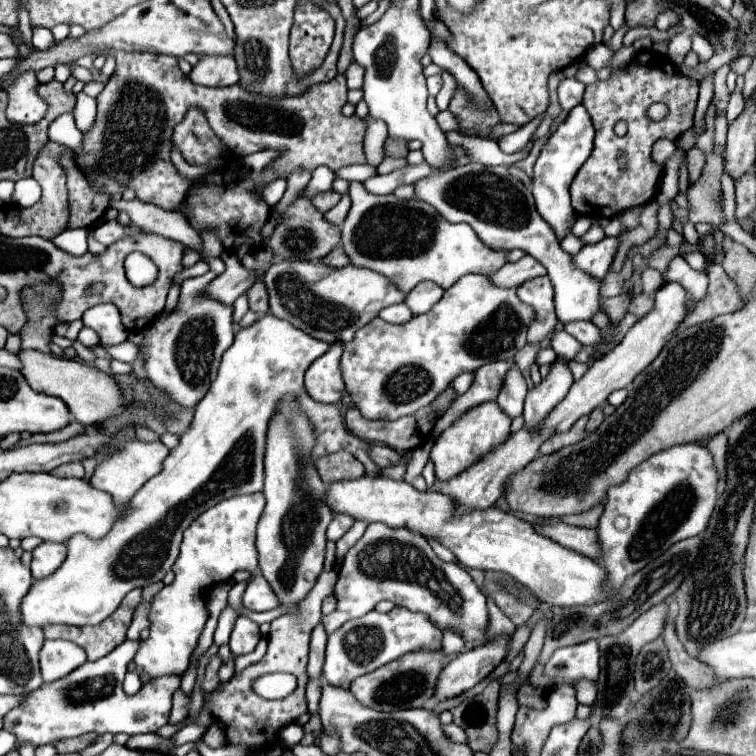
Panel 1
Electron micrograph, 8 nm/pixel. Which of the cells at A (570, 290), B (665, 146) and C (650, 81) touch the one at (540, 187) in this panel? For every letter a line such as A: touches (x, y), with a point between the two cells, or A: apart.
A: touches (541, 215)
B: apart
C: touches (585, 160)

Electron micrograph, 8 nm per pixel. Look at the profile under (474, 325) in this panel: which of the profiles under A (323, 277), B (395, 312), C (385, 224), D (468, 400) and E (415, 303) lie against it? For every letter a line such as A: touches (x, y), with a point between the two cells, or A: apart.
A: touches (359, 329)
B: touches (394, 323)
C: touches (464, 275)
D: touches (489, 363)
E: touches (432, 307)

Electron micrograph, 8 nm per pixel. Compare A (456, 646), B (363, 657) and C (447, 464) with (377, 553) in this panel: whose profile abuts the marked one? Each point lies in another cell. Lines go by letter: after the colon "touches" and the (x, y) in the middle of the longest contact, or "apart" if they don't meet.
A: touches (458, 632)
B: touches (420, 612)
C: apart

